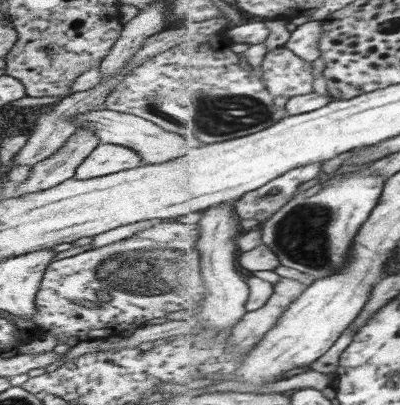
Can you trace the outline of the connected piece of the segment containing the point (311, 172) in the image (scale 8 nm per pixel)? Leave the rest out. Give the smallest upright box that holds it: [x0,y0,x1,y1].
[236,162,322,222]

